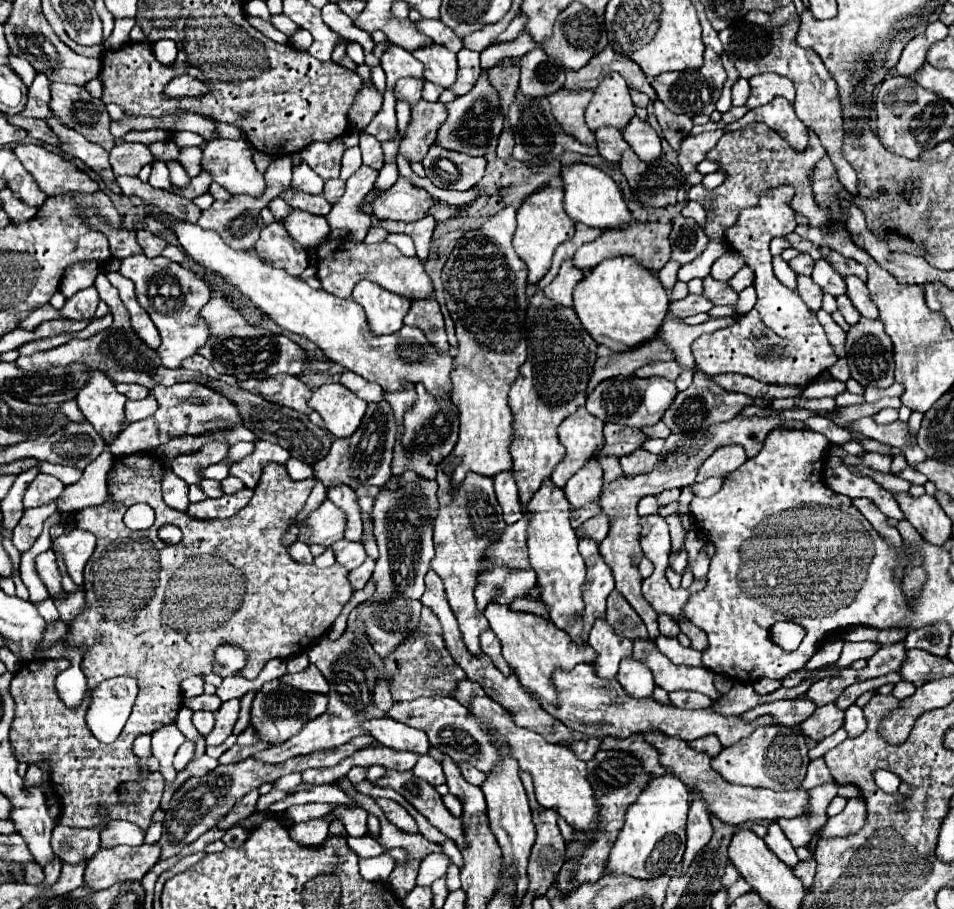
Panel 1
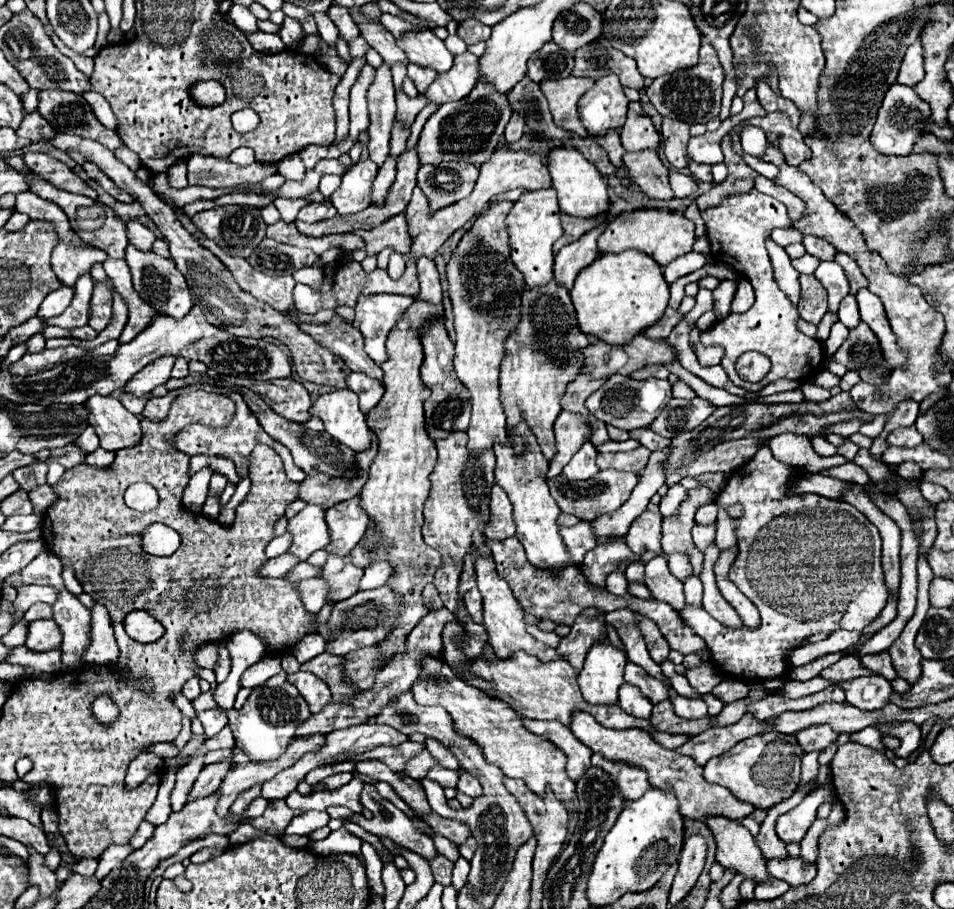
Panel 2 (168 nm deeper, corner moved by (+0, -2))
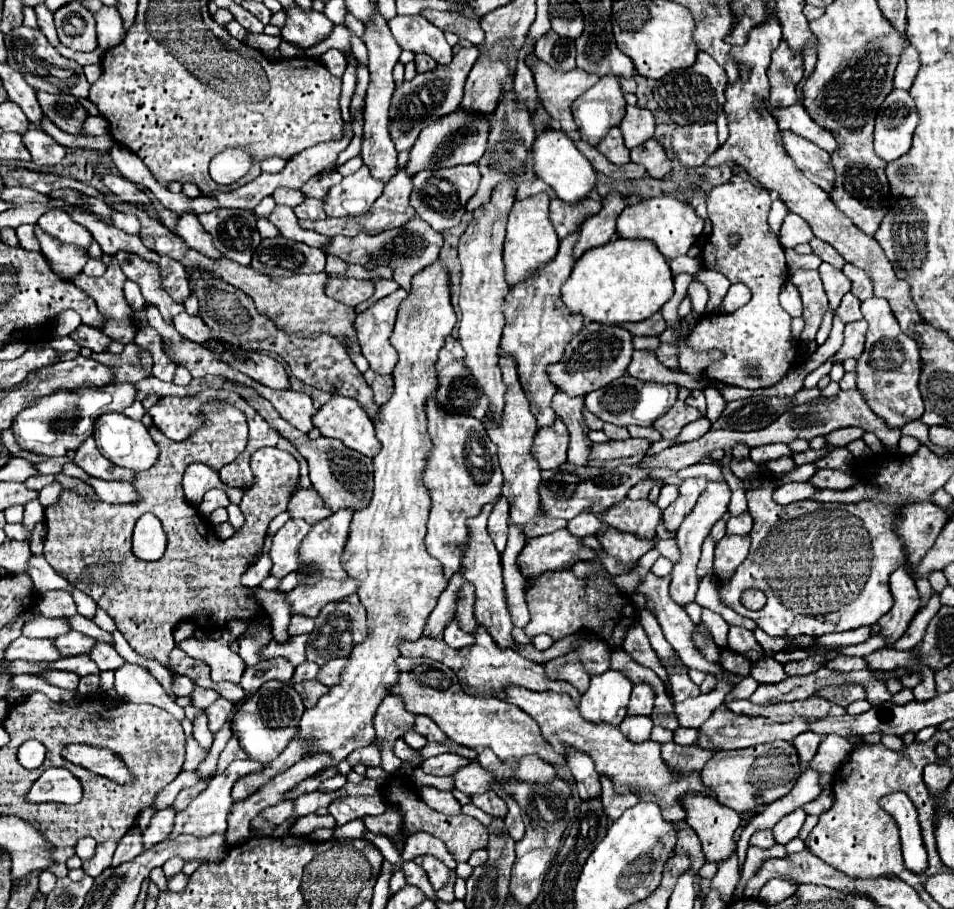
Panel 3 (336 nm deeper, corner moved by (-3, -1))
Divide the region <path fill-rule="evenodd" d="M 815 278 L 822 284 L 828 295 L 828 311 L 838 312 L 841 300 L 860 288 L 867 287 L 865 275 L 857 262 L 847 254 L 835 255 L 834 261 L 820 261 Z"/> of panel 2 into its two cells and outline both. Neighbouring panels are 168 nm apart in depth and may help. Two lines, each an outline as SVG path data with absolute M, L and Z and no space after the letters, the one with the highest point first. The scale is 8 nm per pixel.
M837 254L835 255L834 261L837 261L845 271L845 277L847 277L847 281L850 284L850 293L854 295L858 289L867 287L865 275L861 272L859 265L857 265L857 262L851 256Z
M820 261L813 273L827 291L828 311L838 312L841 300L850 294L850 284L842 266L837 261Z

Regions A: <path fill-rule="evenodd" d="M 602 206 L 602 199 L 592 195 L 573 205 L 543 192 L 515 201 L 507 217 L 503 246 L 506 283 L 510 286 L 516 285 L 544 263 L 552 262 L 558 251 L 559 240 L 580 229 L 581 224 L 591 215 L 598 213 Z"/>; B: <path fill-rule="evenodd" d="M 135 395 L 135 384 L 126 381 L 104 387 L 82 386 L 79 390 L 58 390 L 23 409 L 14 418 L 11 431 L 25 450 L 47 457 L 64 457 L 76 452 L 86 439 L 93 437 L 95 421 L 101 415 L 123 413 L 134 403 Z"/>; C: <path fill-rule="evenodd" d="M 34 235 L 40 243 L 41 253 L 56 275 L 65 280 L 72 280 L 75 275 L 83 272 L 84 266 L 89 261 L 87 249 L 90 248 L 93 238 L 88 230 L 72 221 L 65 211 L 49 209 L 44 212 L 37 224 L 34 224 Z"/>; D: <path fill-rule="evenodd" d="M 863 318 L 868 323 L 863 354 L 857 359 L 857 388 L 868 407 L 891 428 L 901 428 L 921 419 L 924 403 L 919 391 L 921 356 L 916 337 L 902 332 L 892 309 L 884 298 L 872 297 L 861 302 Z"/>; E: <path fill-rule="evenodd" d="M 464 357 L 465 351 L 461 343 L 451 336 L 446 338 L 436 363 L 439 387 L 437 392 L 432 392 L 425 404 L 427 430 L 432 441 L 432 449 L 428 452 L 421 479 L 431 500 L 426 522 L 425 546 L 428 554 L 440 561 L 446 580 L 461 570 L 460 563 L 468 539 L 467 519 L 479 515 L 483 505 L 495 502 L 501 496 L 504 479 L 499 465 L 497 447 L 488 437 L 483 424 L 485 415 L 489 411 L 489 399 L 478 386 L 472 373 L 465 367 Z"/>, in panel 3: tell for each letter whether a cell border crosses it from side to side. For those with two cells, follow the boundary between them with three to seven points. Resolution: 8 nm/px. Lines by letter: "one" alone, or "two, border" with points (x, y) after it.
A: two, border (552, 195), (548, 204), (548, 217), (559, 239)
B: one
C: two, border (36, 224), (60, 241), (86, 250)
D: one
E: two, border (437, 392), (434, 395), (436, 402), (447, 413), (468, 414), (482, 420)

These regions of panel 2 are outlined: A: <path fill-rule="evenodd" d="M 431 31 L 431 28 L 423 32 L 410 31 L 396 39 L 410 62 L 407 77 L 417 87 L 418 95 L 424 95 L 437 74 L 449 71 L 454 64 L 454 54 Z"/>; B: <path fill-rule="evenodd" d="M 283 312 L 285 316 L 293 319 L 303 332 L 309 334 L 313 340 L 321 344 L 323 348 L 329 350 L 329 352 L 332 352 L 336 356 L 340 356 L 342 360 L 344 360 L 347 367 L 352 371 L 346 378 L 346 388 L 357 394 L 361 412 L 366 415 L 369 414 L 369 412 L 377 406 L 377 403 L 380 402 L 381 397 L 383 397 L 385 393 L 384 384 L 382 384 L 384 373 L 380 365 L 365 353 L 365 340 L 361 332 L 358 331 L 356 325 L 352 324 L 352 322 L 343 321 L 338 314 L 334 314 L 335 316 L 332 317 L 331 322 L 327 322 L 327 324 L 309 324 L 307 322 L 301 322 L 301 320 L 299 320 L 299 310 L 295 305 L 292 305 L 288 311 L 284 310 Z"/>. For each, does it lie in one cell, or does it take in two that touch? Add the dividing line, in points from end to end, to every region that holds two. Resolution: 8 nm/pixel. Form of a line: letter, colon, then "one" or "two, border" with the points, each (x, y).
A: two, border (410, 63), (429, 67), (437, 73)
B: two, border (352, 371), (362, 372), (381, 381)

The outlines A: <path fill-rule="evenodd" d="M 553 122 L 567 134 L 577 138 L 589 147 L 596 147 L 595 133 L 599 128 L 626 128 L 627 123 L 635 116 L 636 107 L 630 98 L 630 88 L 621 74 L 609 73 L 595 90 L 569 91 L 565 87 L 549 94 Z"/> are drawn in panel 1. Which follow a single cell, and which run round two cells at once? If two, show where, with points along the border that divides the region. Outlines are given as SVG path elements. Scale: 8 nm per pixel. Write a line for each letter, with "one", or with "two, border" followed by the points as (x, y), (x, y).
A: two, border (594, 90), (583, 113), (586, 126), (593, 133)

